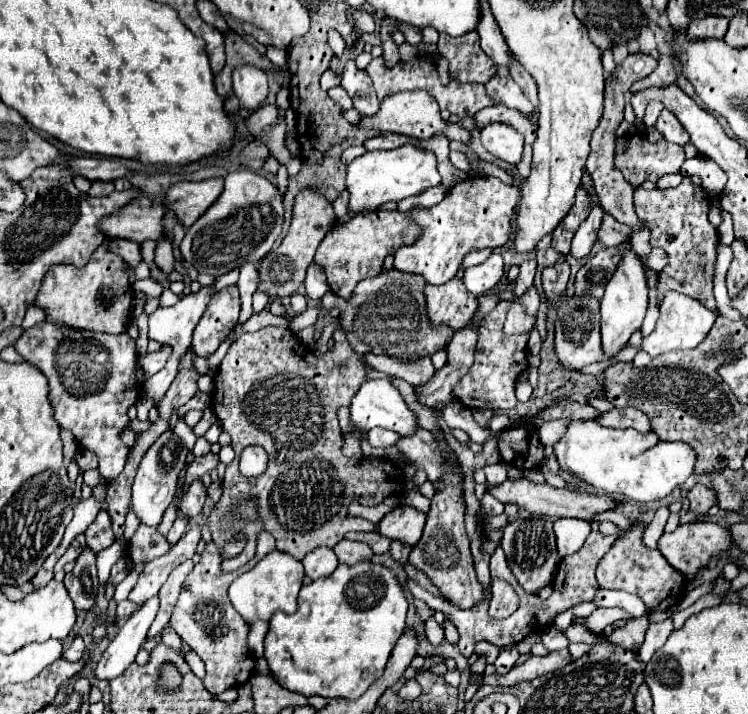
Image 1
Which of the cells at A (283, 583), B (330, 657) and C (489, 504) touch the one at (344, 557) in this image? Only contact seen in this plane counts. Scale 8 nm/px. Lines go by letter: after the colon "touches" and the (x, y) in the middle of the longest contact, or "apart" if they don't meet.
A: apart
B: touches (356, 563)
C: apart

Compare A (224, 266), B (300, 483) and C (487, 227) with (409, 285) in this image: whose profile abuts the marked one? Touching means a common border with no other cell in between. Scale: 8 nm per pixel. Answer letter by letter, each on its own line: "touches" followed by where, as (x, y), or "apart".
A: apart
B: touches (348, 342)
C: touches (411, 272)

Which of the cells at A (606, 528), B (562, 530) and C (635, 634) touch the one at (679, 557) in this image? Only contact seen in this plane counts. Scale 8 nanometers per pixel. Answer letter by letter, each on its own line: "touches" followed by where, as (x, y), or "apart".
A: touches (672, 565)
B: apart
C: apart

